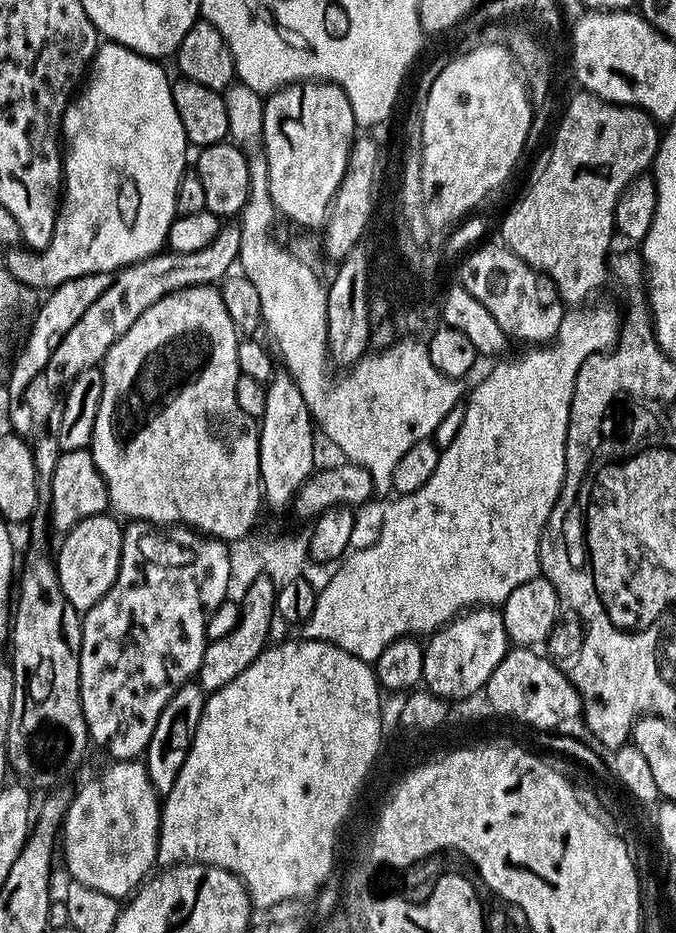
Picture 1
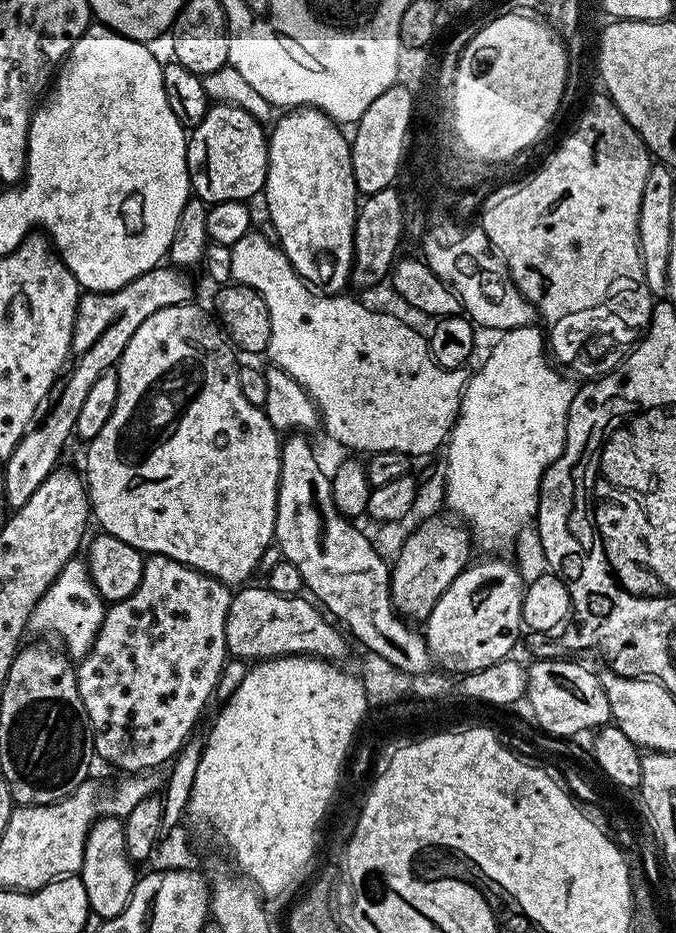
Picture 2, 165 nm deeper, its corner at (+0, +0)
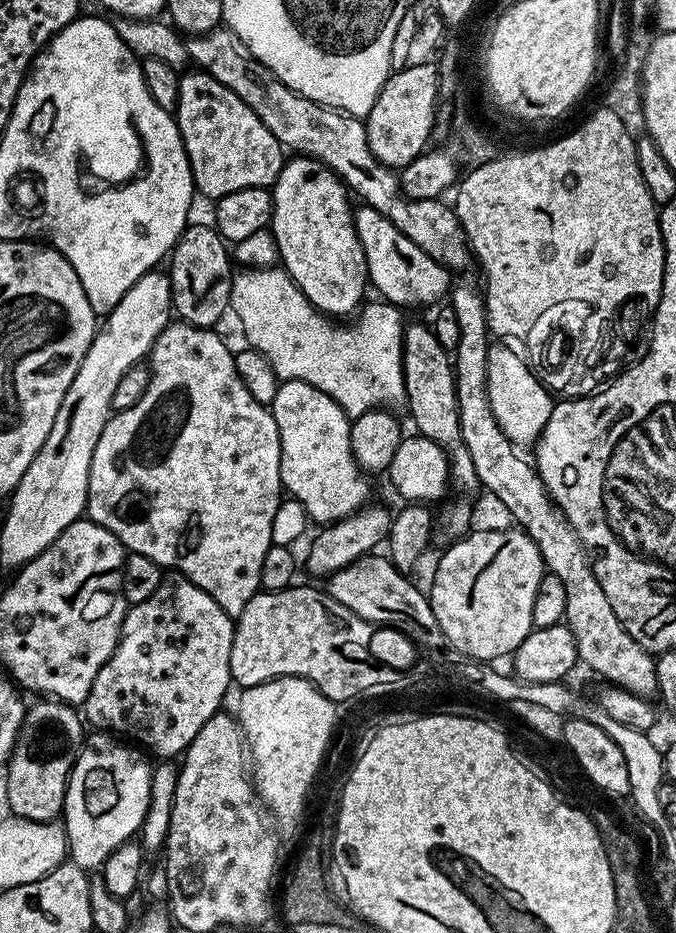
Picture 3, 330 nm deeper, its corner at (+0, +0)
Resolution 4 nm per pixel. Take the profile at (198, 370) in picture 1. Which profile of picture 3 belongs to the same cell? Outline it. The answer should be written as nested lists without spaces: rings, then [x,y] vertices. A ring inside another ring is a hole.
[[[183,322],[169,323],[154,342],[150,353],[150,367],[152,377],[146,386],[146,394],[142,394],[142,398],[138,398],[138,402],[134,402],[130,410],[122,410],[109,416],[106,430],[102,430],[102,438],[98,438],[98,446],[94,446],[94,458],[90,462],[88,475],[87,515],[96,524],[113,532],[128,552],[137,552],[150,558],[161,569],[175,570],[202,590],[206,590],[206,594],[210,594],[210,598],[214,598],[214,602],[222,606],[226,615],[238,617],[246,602],[250,602],[250,598],[261,591],[262,558],[266,558],[266,550],[270,550],[273,544],[271,527],[275,512],[282,501],[278,426],[271,411],[250,398],[250,390],[246,390],[246,386],[242,386],[242,378],[238,378],[235,355],[226,350],[225,343],[212,328],[196,328]]]

